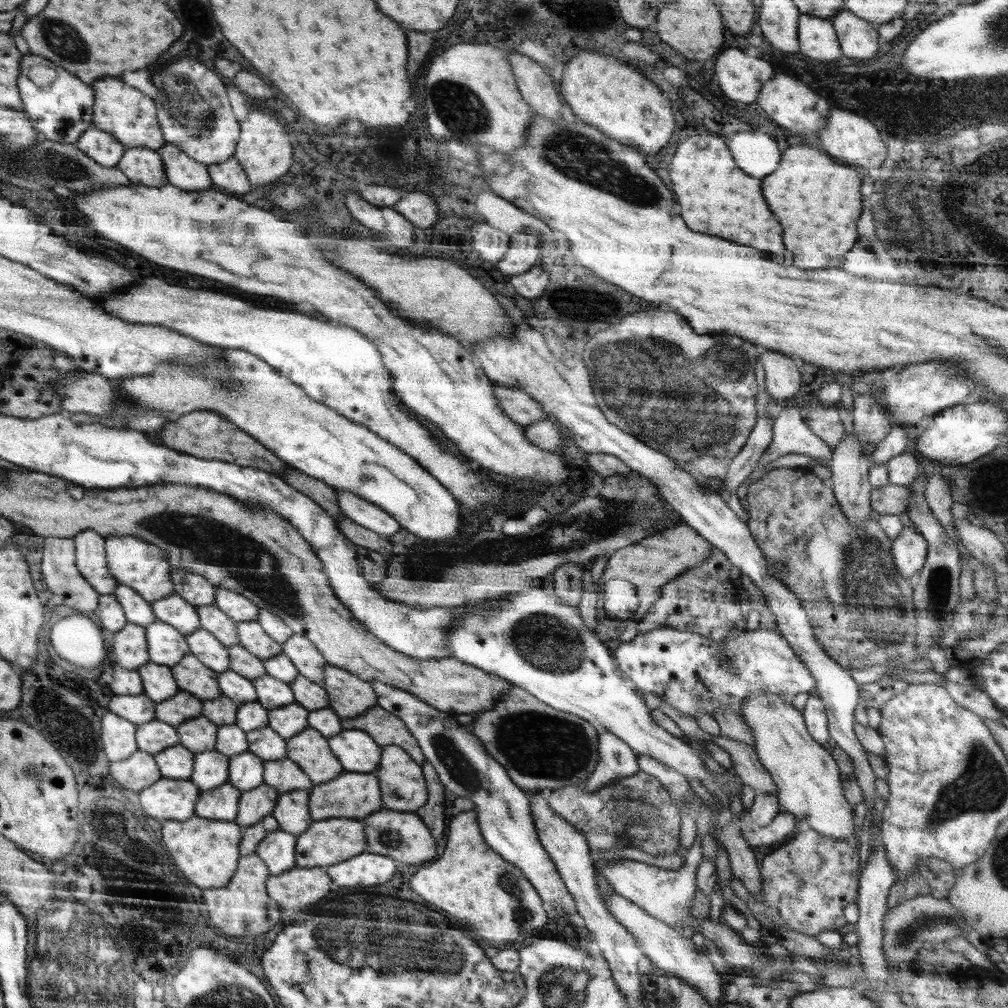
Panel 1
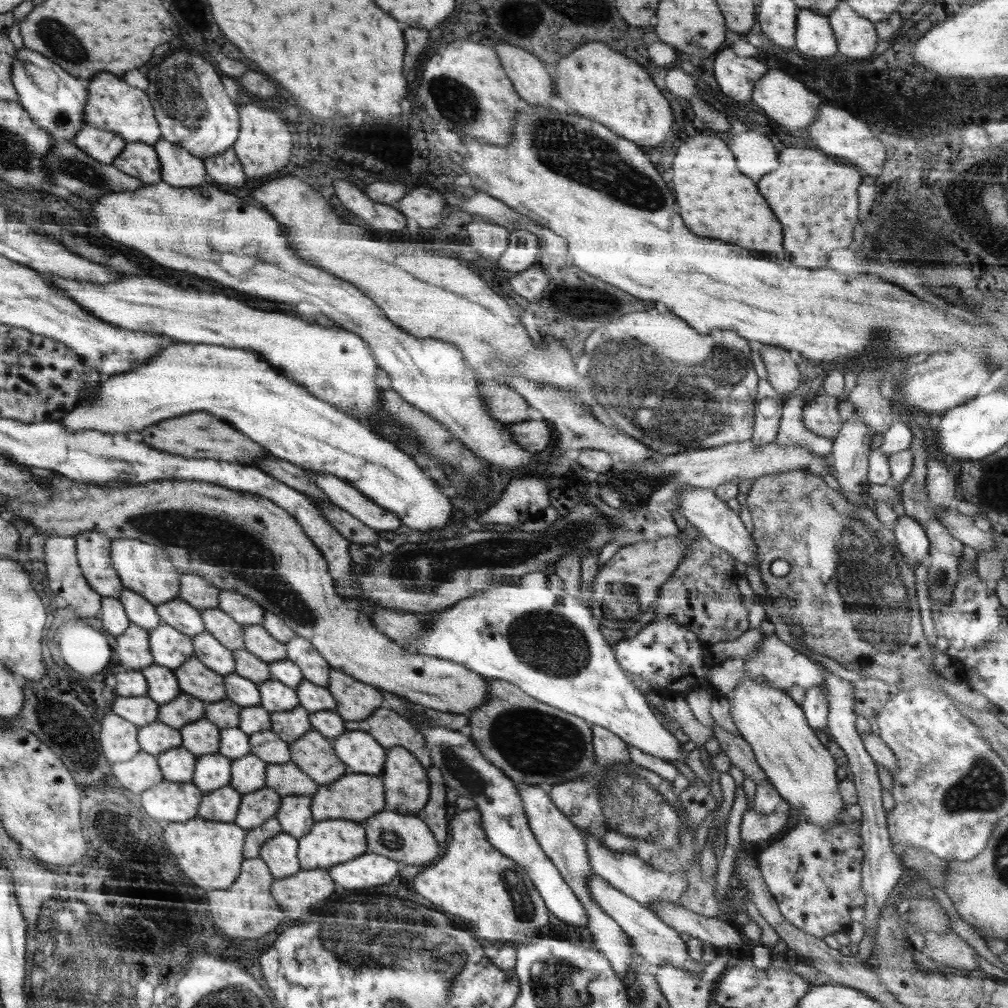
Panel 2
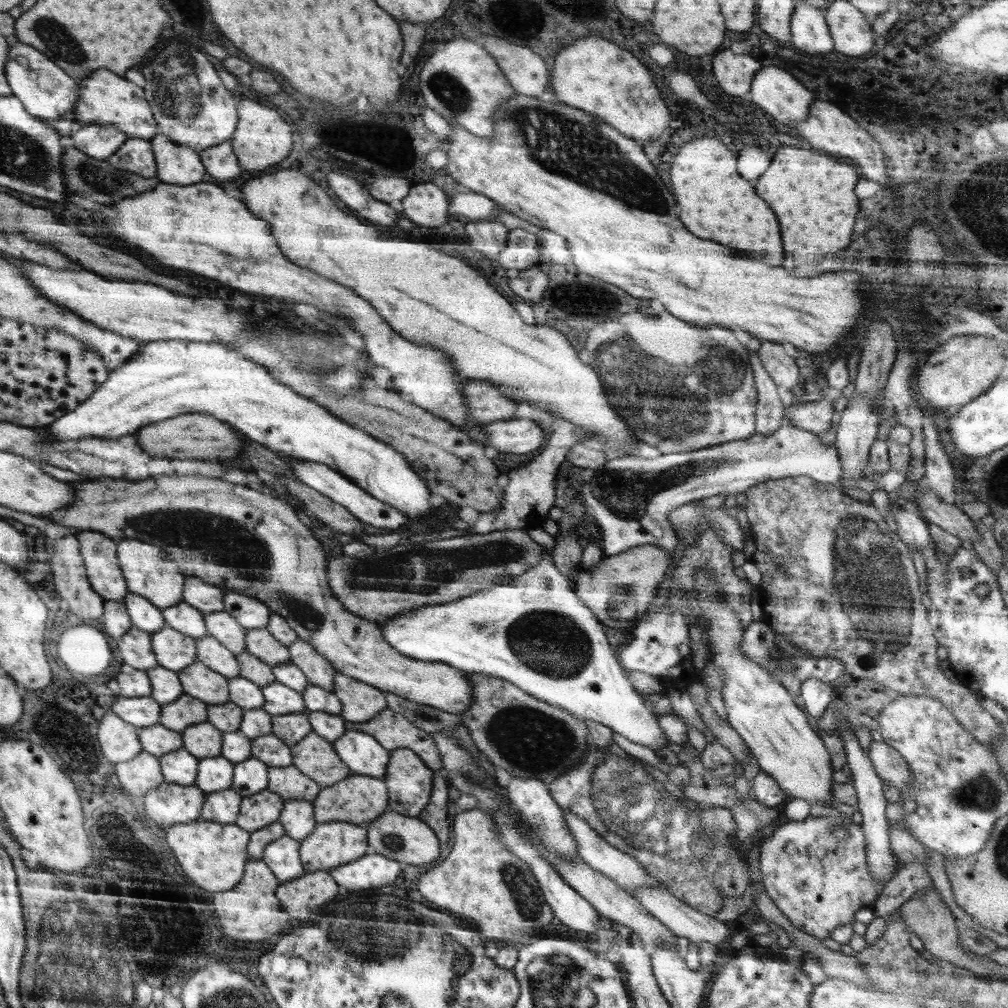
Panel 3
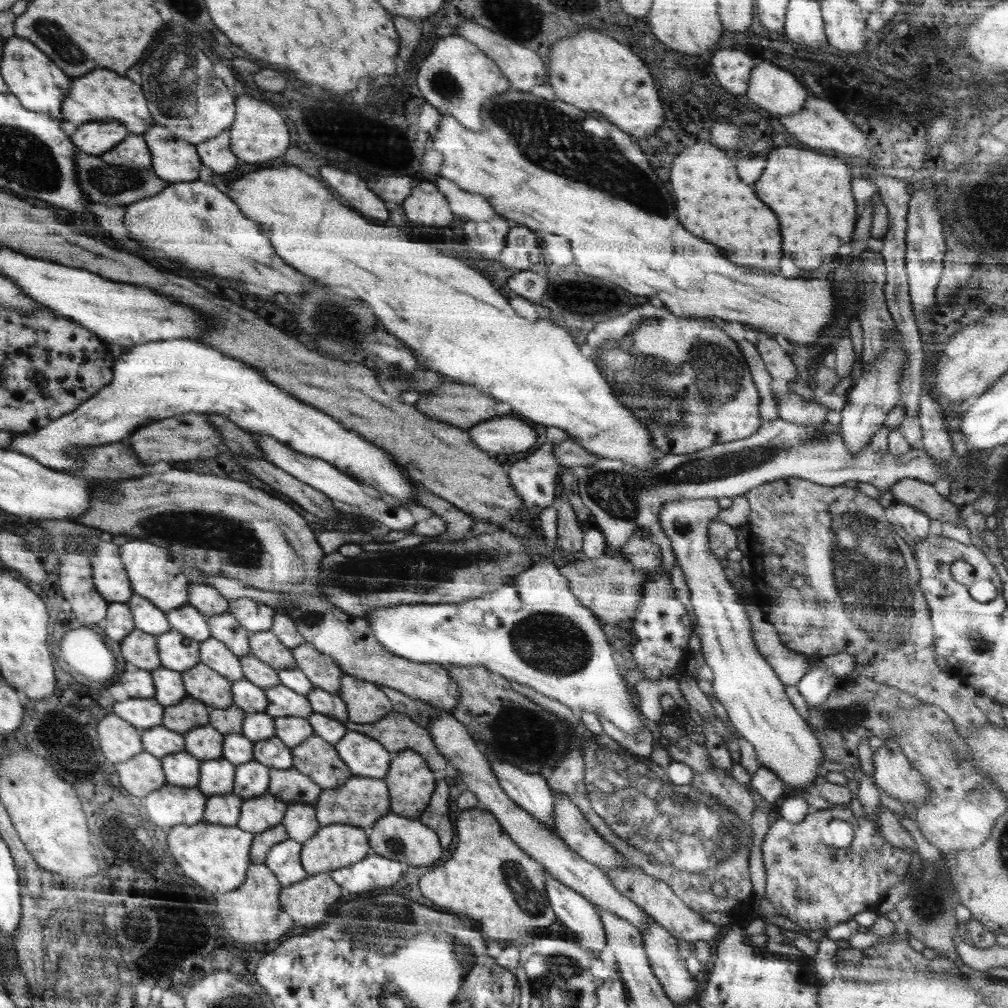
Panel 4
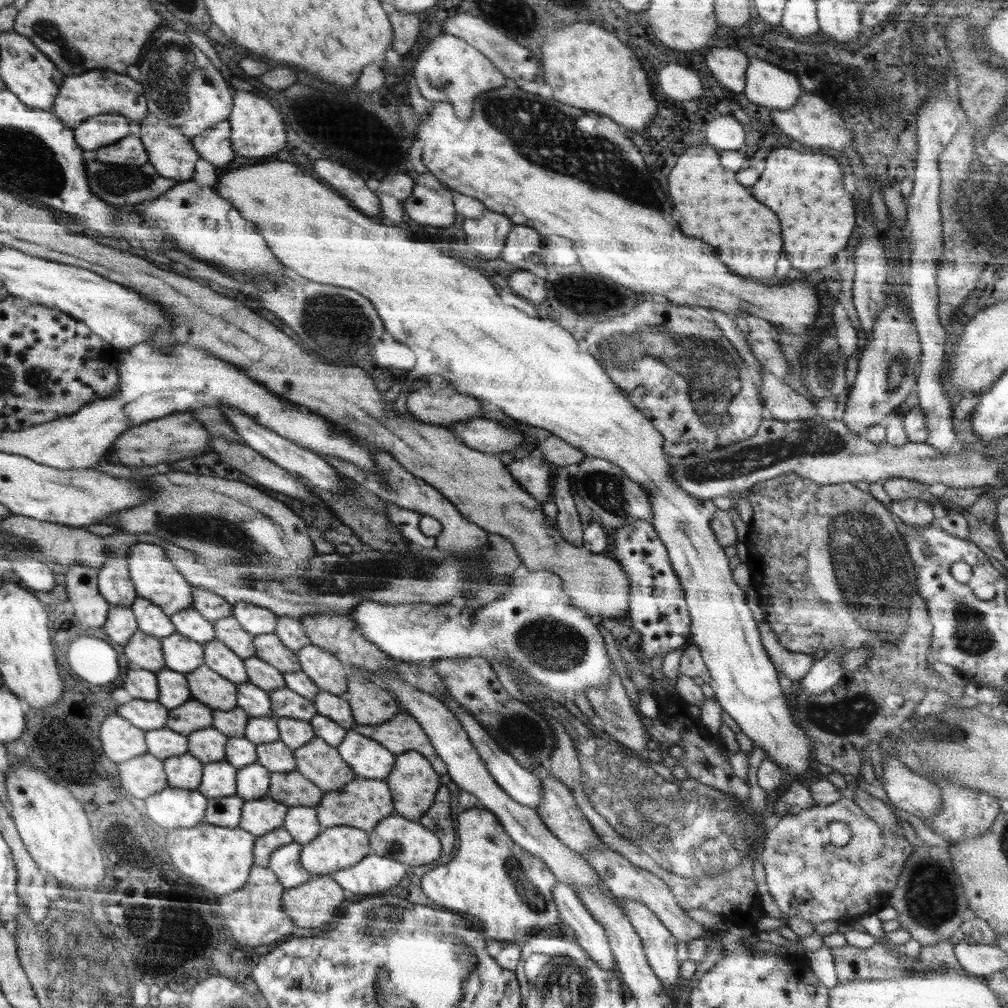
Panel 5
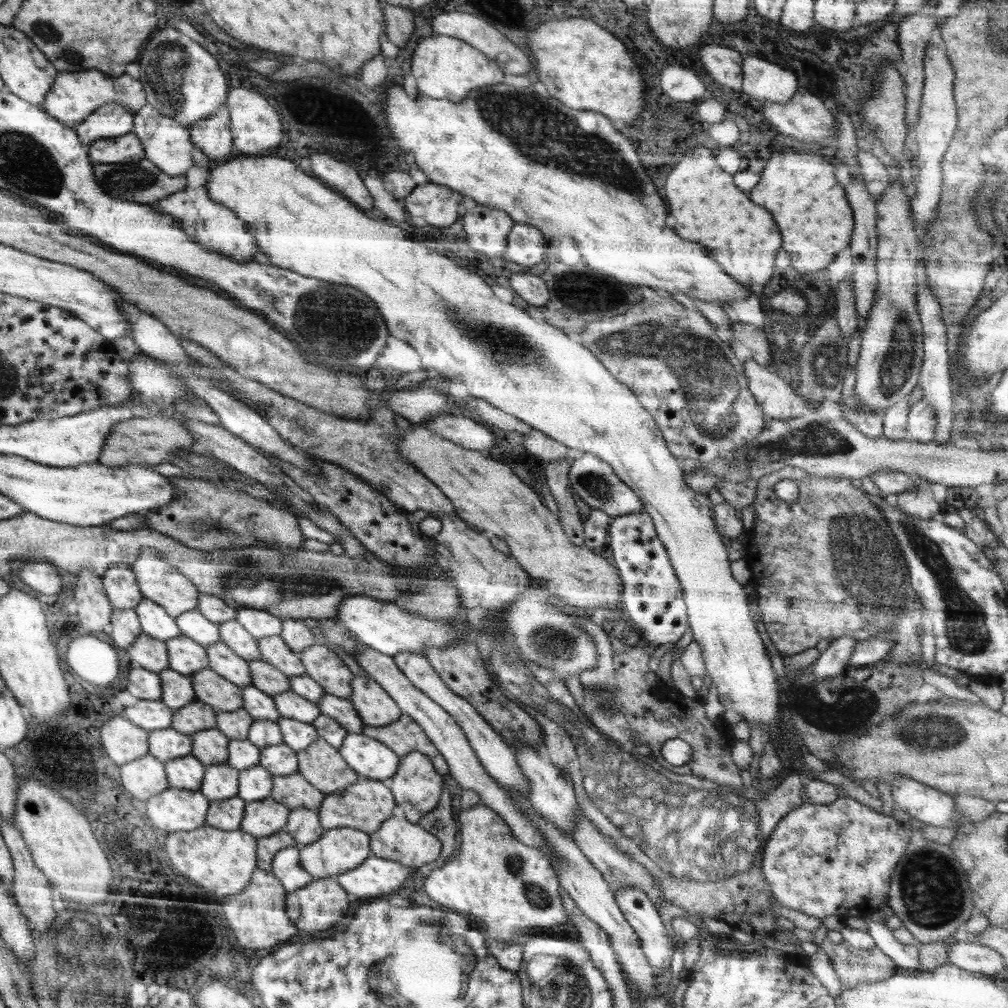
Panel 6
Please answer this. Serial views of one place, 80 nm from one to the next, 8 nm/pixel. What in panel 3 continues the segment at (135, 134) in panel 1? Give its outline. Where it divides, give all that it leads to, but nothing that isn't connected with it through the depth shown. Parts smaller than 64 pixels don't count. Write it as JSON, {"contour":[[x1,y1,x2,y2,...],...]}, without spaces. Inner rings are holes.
{"contour":[[98,70,98,74,92,74,90,78,82,80,80,86,81,93,74,108,77,120,73,124,73,133,78,132,84,125,110,125,124,131,128,138,150,140,160,132,160,127,153,118,153,108,146,100,144,90,134,82,128,82,110,70]]}

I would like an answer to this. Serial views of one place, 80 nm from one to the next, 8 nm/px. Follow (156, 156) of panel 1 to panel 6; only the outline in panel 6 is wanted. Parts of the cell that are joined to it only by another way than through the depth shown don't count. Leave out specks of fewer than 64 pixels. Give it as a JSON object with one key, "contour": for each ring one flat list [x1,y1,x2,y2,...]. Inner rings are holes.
{"contour":[[133,132,124,137,101,138,89,146,93,164,140,162,142,158,145,158,144,144]]}

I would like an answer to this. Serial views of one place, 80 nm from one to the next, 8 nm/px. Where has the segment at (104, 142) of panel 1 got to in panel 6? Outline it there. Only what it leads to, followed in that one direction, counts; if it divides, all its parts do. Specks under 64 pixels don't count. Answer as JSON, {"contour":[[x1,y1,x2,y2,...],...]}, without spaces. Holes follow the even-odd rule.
{"contour":[[109,104,102,106,74,129,80,136,81,143,90,146,101,138,124,137,132,132,133,125,133,114,124,106]]}

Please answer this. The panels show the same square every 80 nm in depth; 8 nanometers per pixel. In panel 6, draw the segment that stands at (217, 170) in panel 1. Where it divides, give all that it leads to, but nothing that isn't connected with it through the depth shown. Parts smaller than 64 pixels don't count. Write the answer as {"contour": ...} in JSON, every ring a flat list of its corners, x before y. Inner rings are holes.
{"contour":[[222,106,212,118,190,126,194,146,212,162,224,162,230,158,233,148,232,116,227,106]]}

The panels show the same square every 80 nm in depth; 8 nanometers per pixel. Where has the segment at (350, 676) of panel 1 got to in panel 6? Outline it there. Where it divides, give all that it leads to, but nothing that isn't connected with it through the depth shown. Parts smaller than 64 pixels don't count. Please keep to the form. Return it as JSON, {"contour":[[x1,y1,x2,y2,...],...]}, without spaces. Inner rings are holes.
{"contour":[[354,675,352,680,353,695,349,701,356,707,364,725,386,726,391,722,396,722,403,712,398,708,396,702,383,690,383,688,372,679,359,675]]}

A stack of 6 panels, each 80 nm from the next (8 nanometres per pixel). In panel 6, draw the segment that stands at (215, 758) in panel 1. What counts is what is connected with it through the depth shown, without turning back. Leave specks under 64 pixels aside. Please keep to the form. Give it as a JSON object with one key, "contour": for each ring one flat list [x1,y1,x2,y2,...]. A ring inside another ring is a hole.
{"contour":[[227,762,207,766,199,791,210,801,224,800,237,796,240,773,241,771,236,770]]}

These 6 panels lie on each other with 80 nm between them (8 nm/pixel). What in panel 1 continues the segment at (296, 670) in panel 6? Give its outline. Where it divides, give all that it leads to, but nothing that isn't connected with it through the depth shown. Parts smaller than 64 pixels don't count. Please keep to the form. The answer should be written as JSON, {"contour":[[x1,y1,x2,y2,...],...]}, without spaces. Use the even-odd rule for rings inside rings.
{"contour":[[257,621,236,623,236,632,239,644,263,661,283,652,282,645,265,634]]}

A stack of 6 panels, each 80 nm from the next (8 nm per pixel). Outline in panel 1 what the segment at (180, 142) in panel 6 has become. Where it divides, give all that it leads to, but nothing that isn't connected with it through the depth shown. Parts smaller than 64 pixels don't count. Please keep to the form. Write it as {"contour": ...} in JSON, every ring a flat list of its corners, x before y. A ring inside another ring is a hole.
{"contour":[[165,142,157,151,165,162,165,174,171,185,184,188,185,191,198,190,198,188,210,188,209,170,206,170,204,163,196,162,189,158,178,147]]}

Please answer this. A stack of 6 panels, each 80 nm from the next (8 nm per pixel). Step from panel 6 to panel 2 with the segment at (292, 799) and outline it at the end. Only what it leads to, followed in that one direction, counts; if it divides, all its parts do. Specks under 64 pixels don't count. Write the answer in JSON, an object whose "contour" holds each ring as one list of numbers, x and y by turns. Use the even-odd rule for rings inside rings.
{"contour":[[297,763,268,764,265,770,265,786,281,795,314,796,318,783,302,771]]}

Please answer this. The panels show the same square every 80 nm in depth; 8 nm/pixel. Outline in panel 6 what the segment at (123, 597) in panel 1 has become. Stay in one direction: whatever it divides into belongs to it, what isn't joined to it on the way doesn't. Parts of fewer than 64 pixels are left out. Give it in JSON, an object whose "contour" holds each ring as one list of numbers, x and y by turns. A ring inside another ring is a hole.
{"contour":[[144,597,134,610,137,611,141,622,142,633,161,641,181,635,181,628,178,627,177,620,157,602]]}

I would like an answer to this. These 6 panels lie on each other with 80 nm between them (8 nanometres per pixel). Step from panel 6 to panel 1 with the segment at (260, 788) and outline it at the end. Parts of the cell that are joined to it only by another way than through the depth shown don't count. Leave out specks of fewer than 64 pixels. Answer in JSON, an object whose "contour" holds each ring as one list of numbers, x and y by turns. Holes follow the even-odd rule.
{"contour":[[250,751,241,752,236,756,229,757,228,782,238,790,252,790,263,781,264,761]]}

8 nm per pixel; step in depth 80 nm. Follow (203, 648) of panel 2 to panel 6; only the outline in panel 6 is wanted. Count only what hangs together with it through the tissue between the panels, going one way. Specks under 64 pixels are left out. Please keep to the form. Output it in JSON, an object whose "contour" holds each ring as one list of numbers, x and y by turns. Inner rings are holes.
{"contour":[[221,640,207,646,209,667,241,688,253,684,249,661]]}

